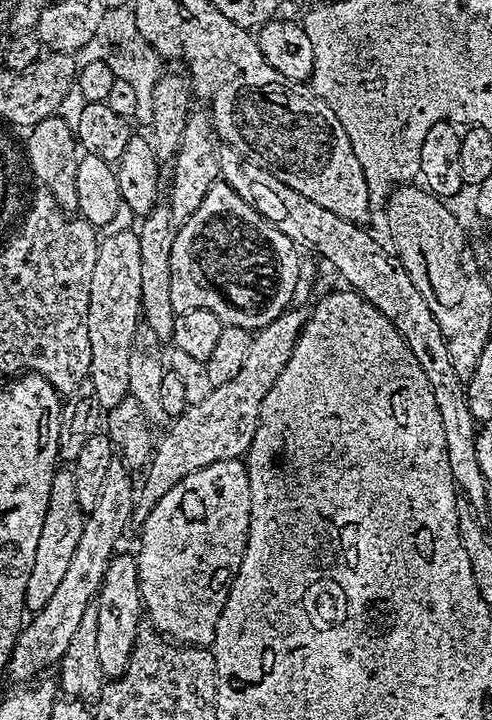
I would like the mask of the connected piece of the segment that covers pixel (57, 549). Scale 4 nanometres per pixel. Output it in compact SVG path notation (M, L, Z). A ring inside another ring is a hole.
M57 469L52 475L50 498L47 502L46 518L43 519L42 534L38 536L38 547L35 550L35 562L27 578L25 609L31 613L41 611L48 604L58 585L66 574L78 541L82 538L82 526L86 514L81 510L76 498L76 486L73 471Z

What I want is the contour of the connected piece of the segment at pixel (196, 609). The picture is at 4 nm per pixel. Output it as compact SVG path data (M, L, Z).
M217 458L193 467L176 485L159 493L156 505L144 520L136 565L140 575L140 599L165 637L188 646L208 646L216 636L218 618L228 597L228 585L236 577L248 545L252 513L248 466L243 459Z

